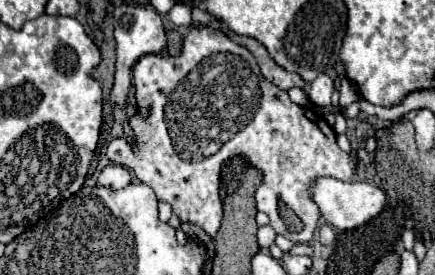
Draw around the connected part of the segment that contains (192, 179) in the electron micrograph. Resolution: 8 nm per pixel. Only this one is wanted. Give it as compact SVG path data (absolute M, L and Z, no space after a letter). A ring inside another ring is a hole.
M210 27L192 29L184 37L184 49L178 57L170 55L144 55L134 67L136 103L140 111L130 119L138 151L134 153L124 139L114 139L108 145L106 157L112 163L128 167L142 183L150 185L158 199L172 205L182 221L202 227L210 237L216 235L223 219L223 202L220 197L220 165L234 155L246 157L256 169L264 173L262 185L256 189L256 207L270 217L276 233L292 239L294 243L308 243L320 221L320 209L312 201L312 183L320 177L334 177L352 181L356 161L344 153L336 143L334 129L326 119L314 111L290 101L288 93L268 83L256 65L256 59L246 47L232 43L222 31ZM278 199L282 199L302 221L302 231L288 231L278 215Z

